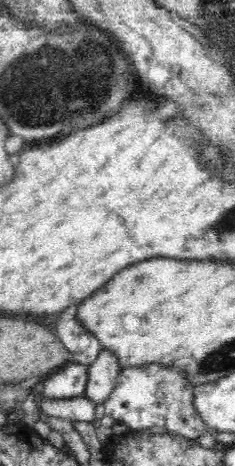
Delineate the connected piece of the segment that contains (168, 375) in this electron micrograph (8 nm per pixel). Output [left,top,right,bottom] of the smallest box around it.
[105,363,218,439]

